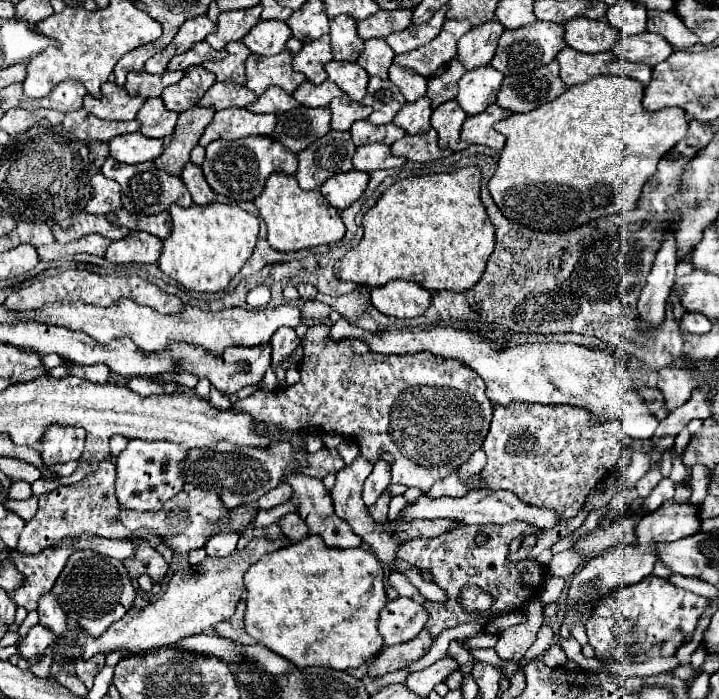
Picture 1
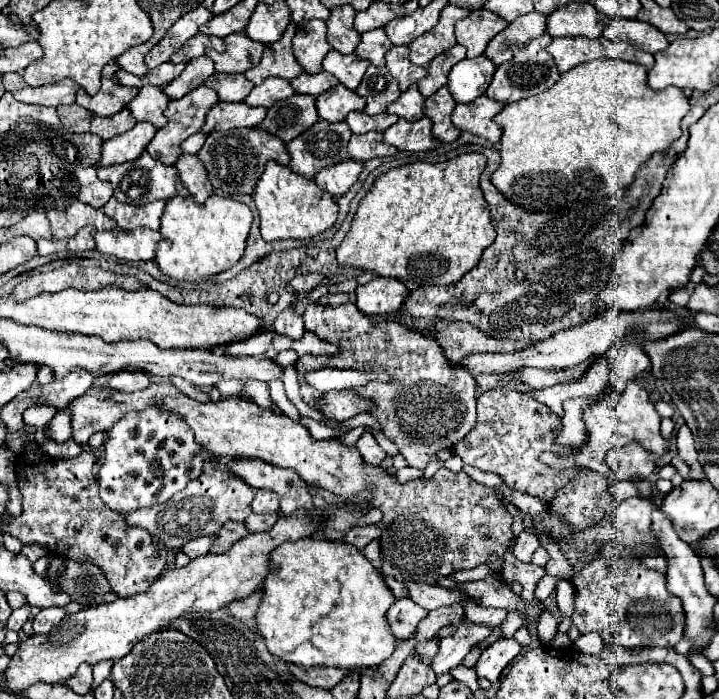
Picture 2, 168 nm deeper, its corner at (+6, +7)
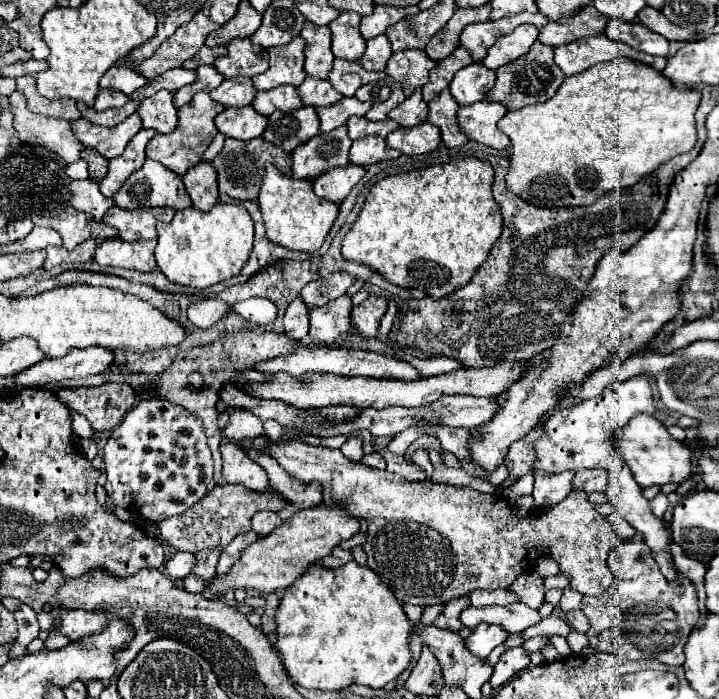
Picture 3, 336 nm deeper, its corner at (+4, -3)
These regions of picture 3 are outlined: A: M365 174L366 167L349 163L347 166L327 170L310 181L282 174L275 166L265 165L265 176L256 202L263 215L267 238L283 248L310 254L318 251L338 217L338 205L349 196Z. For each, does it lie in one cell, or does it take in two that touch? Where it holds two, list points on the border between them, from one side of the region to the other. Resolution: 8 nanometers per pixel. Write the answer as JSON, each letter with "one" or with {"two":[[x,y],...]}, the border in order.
{"A":{"two":[[312,181],[312,189],[320,198],[332,201],[337,205]]}}

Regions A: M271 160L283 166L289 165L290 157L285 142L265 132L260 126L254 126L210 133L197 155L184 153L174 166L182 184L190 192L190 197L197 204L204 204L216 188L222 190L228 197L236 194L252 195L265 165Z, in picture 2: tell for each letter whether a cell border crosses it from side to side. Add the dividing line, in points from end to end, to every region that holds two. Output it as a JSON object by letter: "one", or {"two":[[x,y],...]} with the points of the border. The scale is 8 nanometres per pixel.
{"A":{"two":[[197,155],[206,170],[210,184],[214,188]]}}

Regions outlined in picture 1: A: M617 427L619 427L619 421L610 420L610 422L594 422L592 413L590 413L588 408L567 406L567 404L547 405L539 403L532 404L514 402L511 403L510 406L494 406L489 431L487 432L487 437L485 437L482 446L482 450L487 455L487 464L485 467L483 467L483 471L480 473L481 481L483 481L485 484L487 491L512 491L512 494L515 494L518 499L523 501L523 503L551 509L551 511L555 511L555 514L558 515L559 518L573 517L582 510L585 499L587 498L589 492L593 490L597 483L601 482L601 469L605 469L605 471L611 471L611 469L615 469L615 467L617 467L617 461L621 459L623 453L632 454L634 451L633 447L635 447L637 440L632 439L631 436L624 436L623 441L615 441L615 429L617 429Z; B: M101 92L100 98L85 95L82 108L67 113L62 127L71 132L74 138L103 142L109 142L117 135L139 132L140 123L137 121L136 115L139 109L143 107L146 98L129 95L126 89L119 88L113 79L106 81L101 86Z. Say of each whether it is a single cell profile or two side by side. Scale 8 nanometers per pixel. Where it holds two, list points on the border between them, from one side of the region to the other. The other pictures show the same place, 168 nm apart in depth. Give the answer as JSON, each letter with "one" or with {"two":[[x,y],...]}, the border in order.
{"A":"one","B":{"two":[[81,108],[107,120],[130,120],[135,118]]}}

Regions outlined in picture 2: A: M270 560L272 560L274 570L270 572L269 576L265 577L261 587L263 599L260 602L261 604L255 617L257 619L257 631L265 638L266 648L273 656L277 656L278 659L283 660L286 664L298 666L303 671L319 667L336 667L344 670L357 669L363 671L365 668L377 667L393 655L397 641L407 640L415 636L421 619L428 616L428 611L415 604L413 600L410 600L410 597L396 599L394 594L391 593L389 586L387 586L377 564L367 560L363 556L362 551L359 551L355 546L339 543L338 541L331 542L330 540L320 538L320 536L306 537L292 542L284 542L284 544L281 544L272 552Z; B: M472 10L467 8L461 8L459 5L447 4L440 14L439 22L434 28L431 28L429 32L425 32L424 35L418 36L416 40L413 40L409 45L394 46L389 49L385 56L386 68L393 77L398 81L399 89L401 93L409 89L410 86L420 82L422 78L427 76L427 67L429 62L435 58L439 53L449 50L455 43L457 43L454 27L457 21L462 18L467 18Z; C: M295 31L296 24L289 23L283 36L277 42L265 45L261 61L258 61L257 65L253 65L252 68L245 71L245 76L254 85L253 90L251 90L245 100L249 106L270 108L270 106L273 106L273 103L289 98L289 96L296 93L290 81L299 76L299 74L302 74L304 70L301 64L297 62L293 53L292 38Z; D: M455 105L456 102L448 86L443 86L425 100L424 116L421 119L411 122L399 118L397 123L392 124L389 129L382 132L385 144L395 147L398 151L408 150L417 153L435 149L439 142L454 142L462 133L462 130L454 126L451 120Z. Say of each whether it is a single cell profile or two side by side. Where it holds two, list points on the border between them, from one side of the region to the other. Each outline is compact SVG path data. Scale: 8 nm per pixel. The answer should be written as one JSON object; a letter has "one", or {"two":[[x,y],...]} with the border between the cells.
{"A":{"two":[[396,599],[386,611],[385,616],[390,632],[397,640]]},"B":{"two":[[409,45],[409,58],[417,65],[426,67]]},"C":{"two":[[289,81],[283,77],[270,76],[261,83],[254,85]]},"D":{"two":[[424,116],[431,121],[432,133],[439,141]]}}

